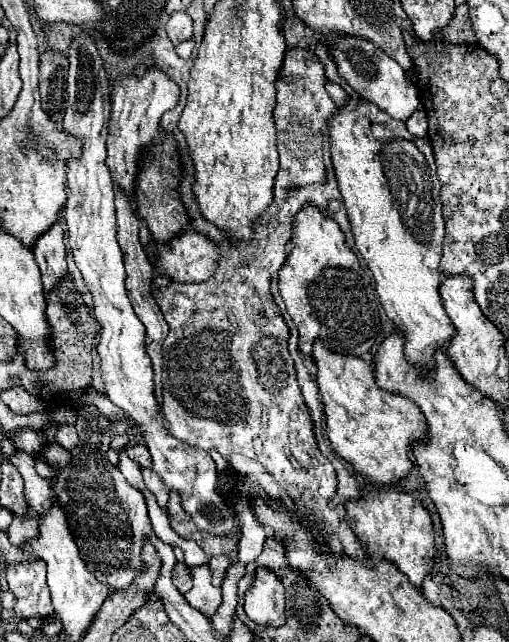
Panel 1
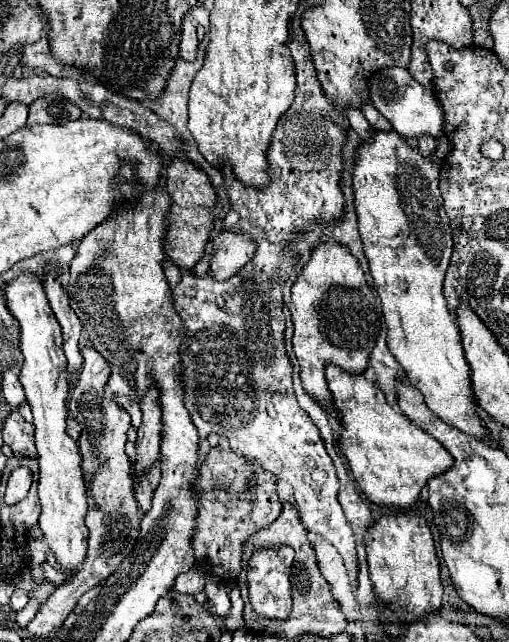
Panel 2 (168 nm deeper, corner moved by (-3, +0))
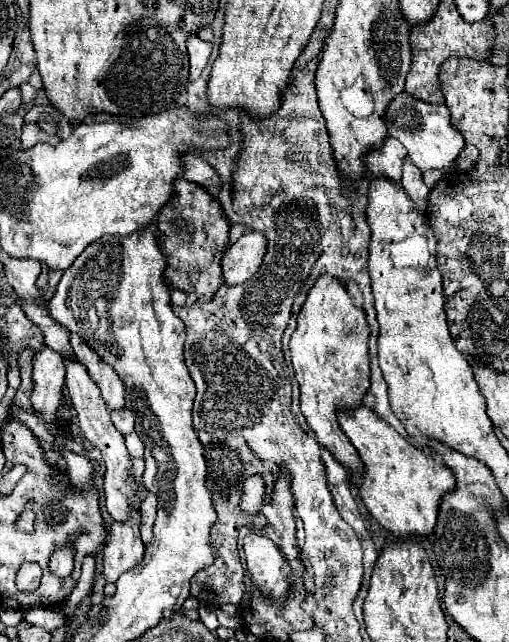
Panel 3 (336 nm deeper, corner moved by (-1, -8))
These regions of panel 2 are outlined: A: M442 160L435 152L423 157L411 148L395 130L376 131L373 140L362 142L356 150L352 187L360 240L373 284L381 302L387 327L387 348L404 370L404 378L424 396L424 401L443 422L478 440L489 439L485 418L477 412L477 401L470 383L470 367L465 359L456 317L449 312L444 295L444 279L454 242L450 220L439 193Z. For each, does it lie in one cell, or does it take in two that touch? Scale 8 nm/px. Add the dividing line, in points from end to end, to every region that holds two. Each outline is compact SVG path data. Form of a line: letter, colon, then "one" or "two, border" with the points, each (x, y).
A: one

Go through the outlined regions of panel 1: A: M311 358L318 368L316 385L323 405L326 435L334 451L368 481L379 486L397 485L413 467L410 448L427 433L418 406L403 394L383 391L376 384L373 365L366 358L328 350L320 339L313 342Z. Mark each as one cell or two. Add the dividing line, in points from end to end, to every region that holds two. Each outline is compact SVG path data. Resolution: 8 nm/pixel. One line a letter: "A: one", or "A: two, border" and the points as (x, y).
A: one

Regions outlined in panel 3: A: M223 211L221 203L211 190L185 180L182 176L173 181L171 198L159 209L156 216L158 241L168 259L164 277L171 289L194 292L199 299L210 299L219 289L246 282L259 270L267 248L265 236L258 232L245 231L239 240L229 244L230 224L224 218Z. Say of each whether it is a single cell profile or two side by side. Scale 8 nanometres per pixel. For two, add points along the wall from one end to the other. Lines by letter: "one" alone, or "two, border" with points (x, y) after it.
A: two, border (229, 244), (223, 250), (219, 261), (225, 285)

